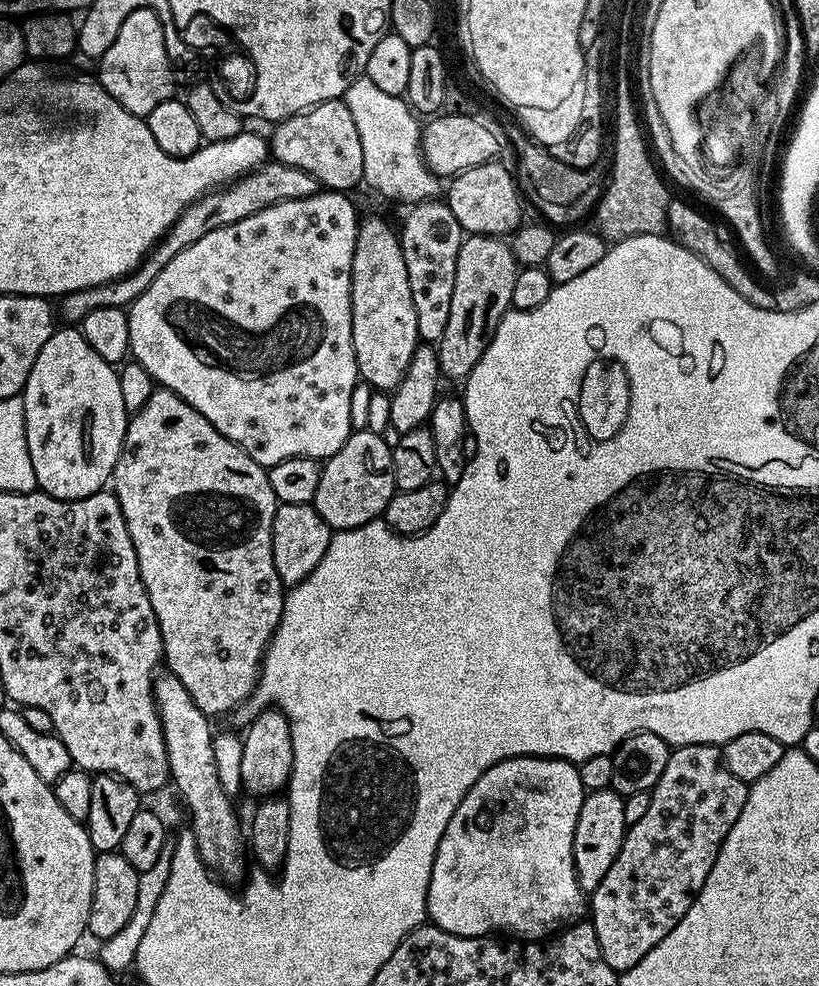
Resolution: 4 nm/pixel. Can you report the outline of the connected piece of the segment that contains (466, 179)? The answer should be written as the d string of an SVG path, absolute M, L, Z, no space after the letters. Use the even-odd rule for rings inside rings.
M501 162L479 164L470 170L458 173L451 177L446 188L446 202L458 218L461 228L465 233L473 236L499 236L507 237L516 231L522 223L520 217L520 204L522 193L516 183L516 178L511 167L508 168Z

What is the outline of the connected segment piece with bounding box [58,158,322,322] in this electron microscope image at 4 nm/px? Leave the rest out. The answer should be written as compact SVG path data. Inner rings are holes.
M272 158L260 165L255 172L248 172L233 180L231 184L207 192L200 196L193 204L186 206L186 210L174 222L172 229L161 235L152 251L144 257L140 267L134 269L128 276L120 280L111 280L108 284L99 284L96 288L87 288L70 292L58 304L58 312L65 321L79 322L90 310L98 310L102 306L114 306L127 309L136 299L158 278L158 274L186 246L198 242L210 230L218 230L222 226L230 226L234 222L242 222L242 218L250 218L250 214L258 214L258 210L266 210L266 206L274 206L278 202L286 202L294 198L310 198L315 192L321 191L321 184L314 178L314 174L306 174L306 170L298 170L298 166L286 166L282 161Z

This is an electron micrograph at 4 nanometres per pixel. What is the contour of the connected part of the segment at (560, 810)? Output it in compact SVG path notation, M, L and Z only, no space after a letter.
M519 756L498 762L470 786L470 790L462 798L458 810L454 810L454 818L446 826L446 834L442 834L442 842L438 842L438 850L434 854L434 866L430 874L428 887L427 919L437 928L459 936L486 936L489 934L511 934L525 942L539 942L551 938L557 932L577 923L586 912L586 896L581 892L576 881L574 870L574 826L578 826L578 810L582 810L582 802L586 789L579 777L579 767L570 760L557 760L550 756Z

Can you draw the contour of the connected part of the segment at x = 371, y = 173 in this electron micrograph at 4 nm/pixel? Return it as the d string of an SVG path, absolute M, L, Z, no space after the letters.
M357 78L342 97L345 106L358 126L358 138L362 138L363 183L369 184L380 196L397 200L403 206L421 204L423 200L439 197L442 184L433 176L424 155L420 153L422 124L407 99L387 96L366 78Z

